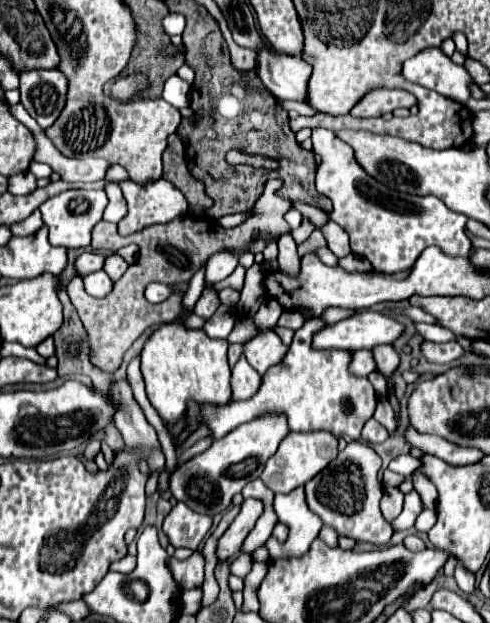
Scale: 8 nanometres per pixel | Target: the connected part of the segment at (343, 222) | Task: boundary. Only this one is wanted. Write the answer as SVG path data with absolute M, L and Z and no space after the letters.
M326 128L312 130L312 146L314 146L314 152L322 158L318 172L316 172L316 190L318 190L318 194L328 196L334 206L330 220L348 232L352 252L370 260L370 264L374 266L376 272L392 274L392 272L408 270L414 266L420 252L428 246L438 246L444 254L450 254L450 256L468 256L470 254L472 242L464 232L466 222L468 222L468 218L464 214L452 212L450 208L446 208L446 204L440 198L434 198L434 196L412 196L412 194L390 192L384 184L376 182L370 174L366 174L366 170L356 162L354 150L340 138L336 138L334 132L330 132Z

